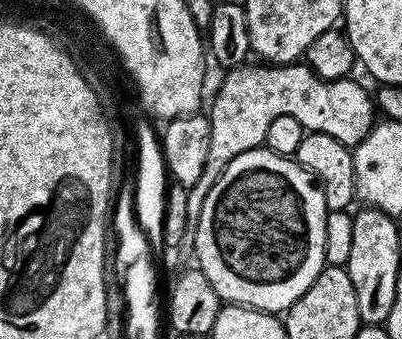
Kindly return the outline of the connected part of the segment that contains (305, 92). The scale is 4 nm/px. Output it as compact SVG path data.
M245 63L223 74L224 82L212 101L212 113L207 114L210 123L210 151L206 154L206 168L194 187L187 189L186 231L179 243L179 250L191 252L195 248L196 228L202 215L202 203L210 195L210 187L218 183L222 171L238 155L264 145L266 131L278 115L290 115L302 123L310 133L334 135L338 143L354 147L374 124L374 97L353 79L323 81L304 63L274 65L271 63Z

